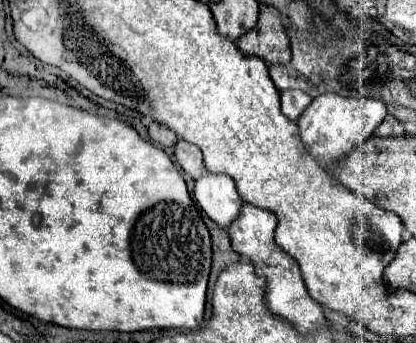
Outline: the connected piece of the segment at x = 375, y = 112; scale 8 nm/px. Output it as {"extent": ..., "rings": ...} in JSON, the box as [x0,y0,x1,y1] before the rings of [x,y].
{"extent":[298,91,386,167],"rings":[[[328,91],[328,93],[318,95],[316,99],[312,99],[308,109],[300,115],[298,127],[300,127],[300,137],[302,137],[308,153],[322,167],[326,167],[326,165],[338,161],[340,157],[344,157],[348,151],[352,151],[360,143],[364,143],[364,139],[368,139],[374,133],[374,129],[382,123],[384,117],[386,117],[386,105],[380,99],[342,97],[338,93]]]}

